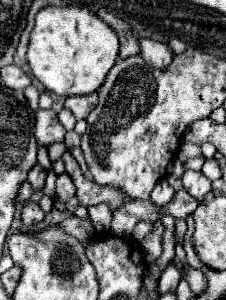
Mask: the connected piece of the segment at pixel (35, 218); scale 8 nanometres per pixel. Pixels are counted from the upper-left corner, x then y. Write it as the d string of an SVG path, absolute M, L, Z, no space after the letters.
M25 204L21 210L21 222L23 226L39 224L45 218L45 212L39 208L39 204Z

